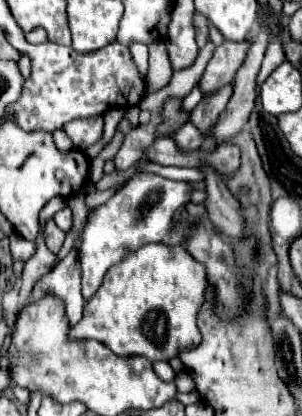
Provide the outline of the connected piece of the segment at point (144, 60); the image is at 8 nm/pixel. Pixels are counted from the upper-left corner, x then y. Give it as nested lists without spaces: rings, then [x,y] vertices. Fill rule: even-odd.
[[[132,44],[130,52],[134,56],[134,62],[136,62],[140,74],[146,76],[146,72],[148,72],[148,48],[144,44]]]

